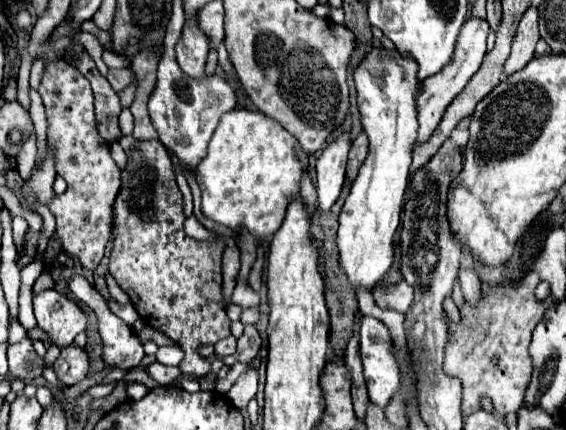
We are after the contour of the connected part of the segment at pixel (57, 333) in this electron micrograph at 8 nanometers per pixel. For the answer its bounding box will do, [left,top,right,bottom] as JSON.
[33,289,87,347]

